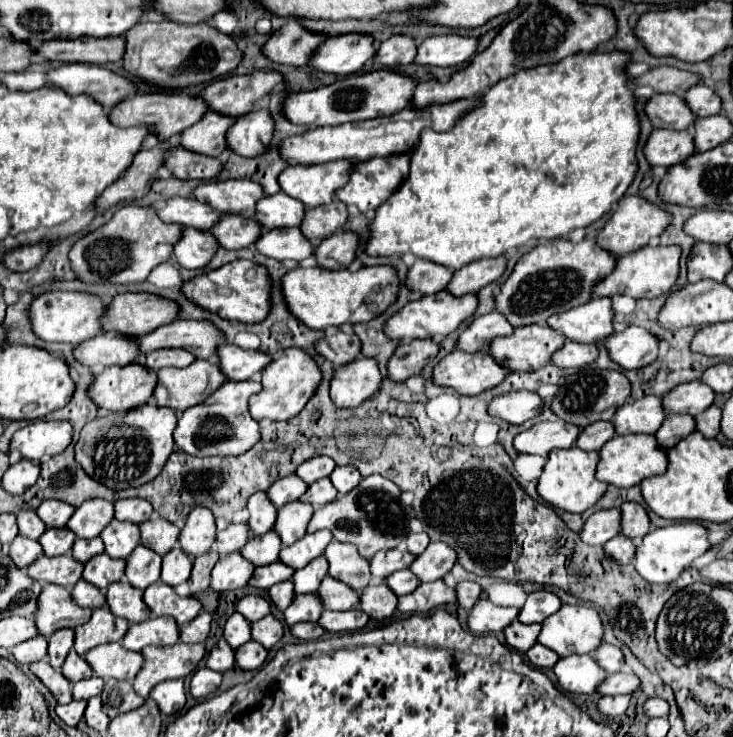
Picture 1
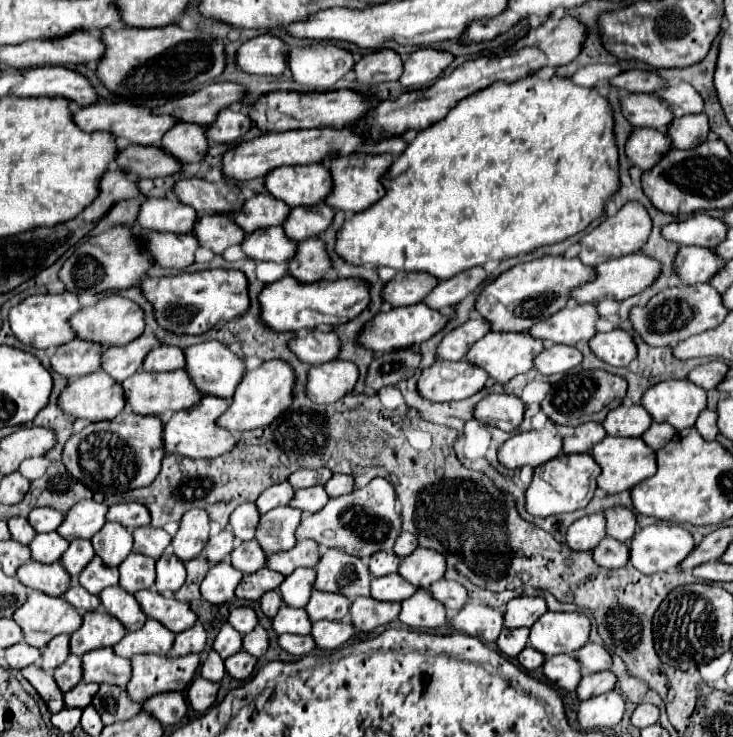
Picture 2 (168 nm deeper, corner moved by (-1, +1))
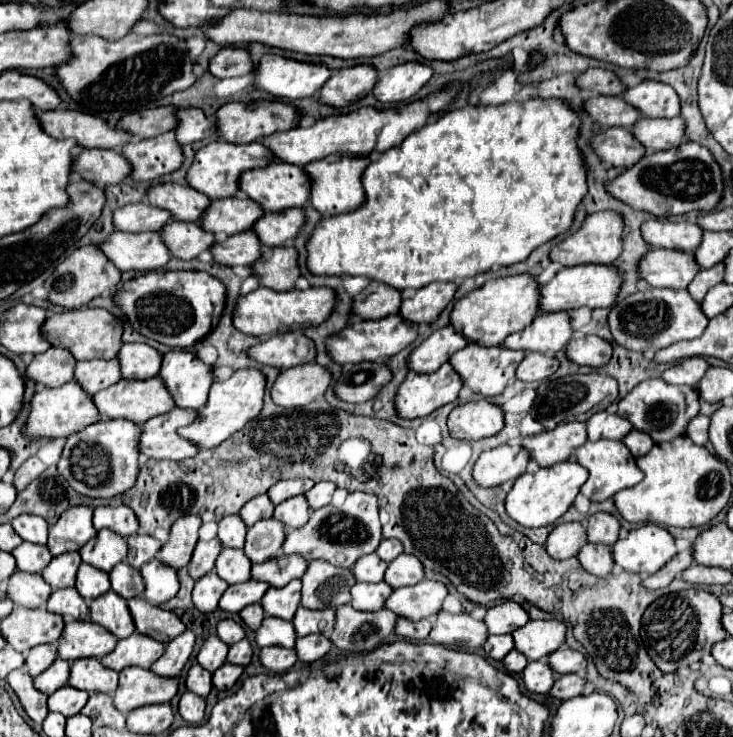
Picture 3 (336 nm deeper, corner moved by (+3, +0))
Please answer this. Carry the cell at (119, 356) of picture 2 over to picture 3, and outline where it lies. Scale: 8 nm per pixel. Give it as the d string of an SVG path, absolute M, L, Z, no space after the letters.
M91 359L91 361L79 361L75 369L77 383L89 393L95 395L101 389L107 389L115 385L121 379L121 365L119 359Z

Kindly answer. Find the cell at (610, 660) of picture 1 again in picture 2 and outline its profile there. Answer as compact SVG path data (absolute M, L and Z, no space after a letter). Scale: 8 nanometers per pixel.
M587 642L581 650L575 652L575 658L585 672L601 672L601 670L609 670L611 666L611 654L599 644Z

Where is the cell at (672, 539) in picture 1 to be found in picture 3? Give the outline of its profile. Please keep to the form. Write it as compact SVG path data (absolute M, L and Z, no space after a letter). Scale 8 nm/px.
M641 525L613 545L613 559L629 573L657 573L677 553L675 537L655 525Z

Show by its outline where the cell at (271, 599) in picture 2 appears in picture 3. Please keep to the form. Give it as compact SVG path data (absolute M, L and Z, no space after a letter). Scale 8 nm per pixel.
M253 603L253 605L245 607L239 615L241 615L241 619L245 621L245 625L247 625L247 627L251 627L253 631L255 631L255 629L259 629L259 625L261 625L261 621L263 621L263 617L265 617L263 607L261 607L259 603Z

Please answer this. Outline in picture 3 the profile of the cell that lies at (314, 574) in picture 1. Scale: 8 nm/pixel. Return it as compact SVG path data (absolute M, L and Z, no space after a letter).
M301 579L289 581L285 587L269 587L261 599L265 615L291 619L301 601Z

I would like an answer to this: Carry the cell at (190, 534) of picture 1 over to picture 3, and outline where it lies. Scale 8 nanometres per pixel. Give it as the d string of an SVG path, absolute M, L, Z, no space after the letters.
M185 515L171 527L171 537L167 545L161 547L159 557L161 561L167 561L173 569L181 569L191 561L195 543L199 539L197 531L201 527L201 517L197 515Z

